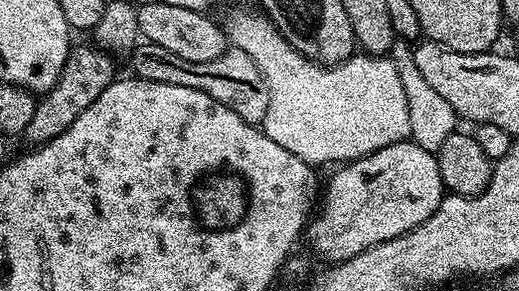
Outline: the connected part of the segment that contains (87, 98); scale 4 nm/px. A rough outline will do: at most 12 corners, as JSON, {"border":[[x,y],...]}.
{"border":[[84,44],[36,101],[28,146],[58,138],[117,79],[113,57]]}

